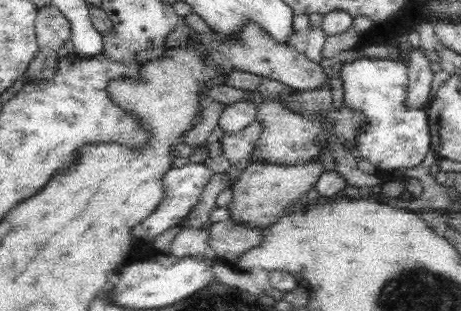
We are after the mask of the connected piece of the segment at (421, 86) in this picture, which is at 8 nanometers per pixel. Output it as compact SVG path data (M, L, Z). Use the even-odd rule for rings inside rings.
M421 47L408 53L409 87L406 95L406 106L421 108L431 95L431 85L435 72L431 70L431 61Z

